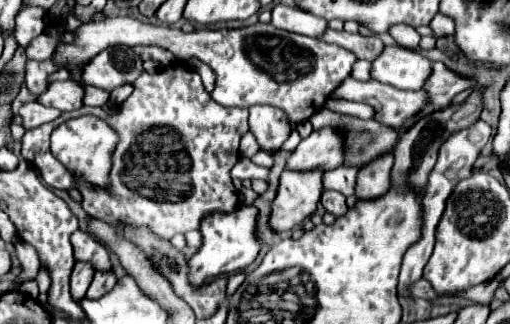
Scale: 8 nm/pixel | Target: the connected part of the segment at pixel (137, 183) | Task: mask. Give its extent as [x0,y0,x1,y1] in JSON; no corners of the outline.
[22,61,248,239]

